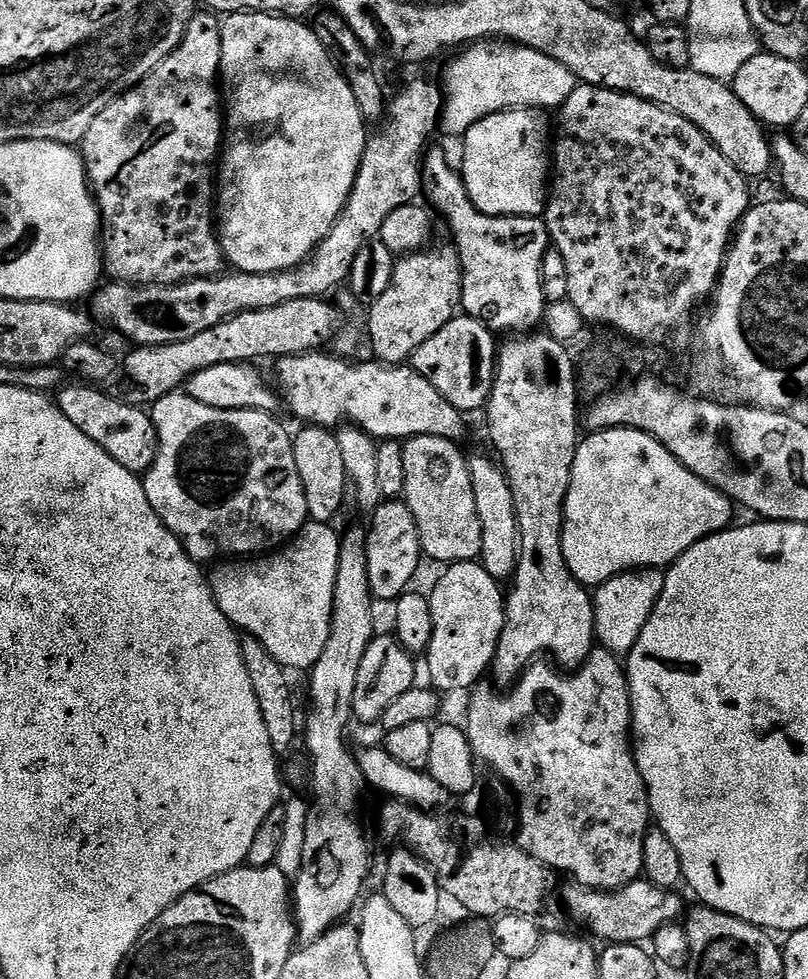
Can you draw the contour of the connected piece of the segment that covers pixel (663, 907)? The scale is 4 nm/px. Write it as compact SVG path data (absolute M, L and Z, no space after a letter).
M645 878L615 890L585 888L583 884L568 882L564 888L562 908L571 919L573 916L578 923L588 924L589 930L603 942L643 945L651 941L663 924L677 923L685 915L684 900L678 893L660 888Z

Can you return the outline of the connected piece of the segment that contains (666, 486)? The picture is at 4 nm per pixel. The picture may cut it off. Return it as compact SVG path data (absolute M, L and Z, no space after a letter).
M608 428L604 432L592 432L581 439L580 445L576 447L574 458L574 470L570 474L570 490L566 494L566 506L564 507L564 525L562 526L562 554L566 558L566 566L585 586L599 586L610 578L621 576L624 572L633 570L664 570L669 564L673 564L690 546L694 546L700 540L712 536L716 532L722 532L733 523L732 511L734 505L726 494L719 492L717 488L711 488L702 478L698 478L670 450L666 450L650 434L639 432L633 428Z

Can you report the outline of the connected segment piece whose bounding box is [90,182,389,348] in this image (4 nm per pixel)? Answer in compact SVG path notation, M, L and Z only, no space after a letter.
M354 182L338 222L312 255L298 267L266 275L229 272L226 276L198 277L174 284L104 282L90 297L90 315L97 325L105 324L121 332L126 339L133 340L133 345L157 348L186 342L194 338L194 334L202 334L202 330L210 330L210 326L216 326L238 313L269 309L282 302L319 299L347 281L359 251L381 235L380 230L388 224L388 218L386 200L376 200L376 194L370 194L370 184Z

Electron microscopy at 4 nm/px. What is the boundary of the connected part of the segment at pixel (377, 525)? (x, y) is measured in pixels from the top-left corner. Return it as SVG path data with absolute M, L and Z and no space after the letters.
M403 499L384 500L371 513L372 525L367 525L367 569L370 570L370 588L377 601L389 600L395 602L409 591L412 579L420 568L422 549L418 522Z

